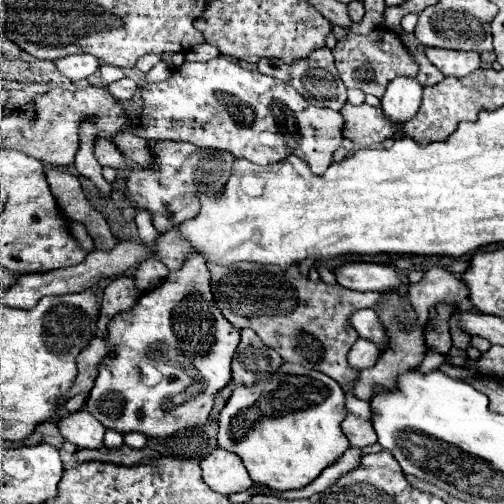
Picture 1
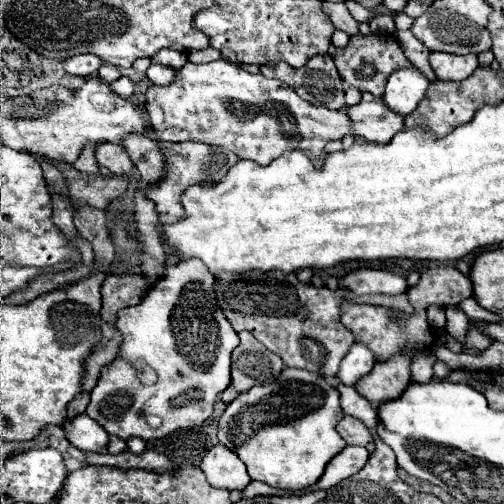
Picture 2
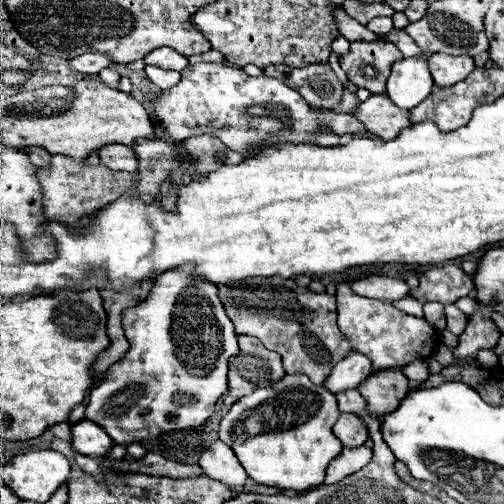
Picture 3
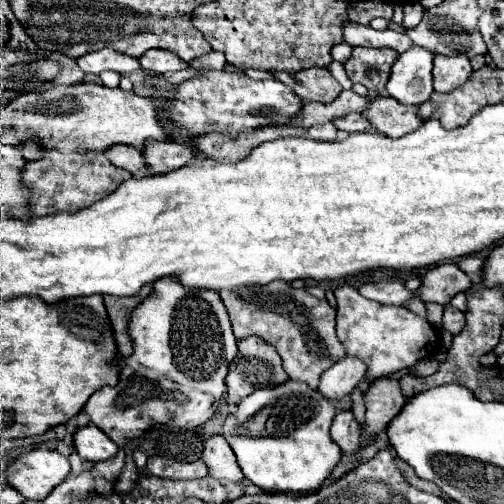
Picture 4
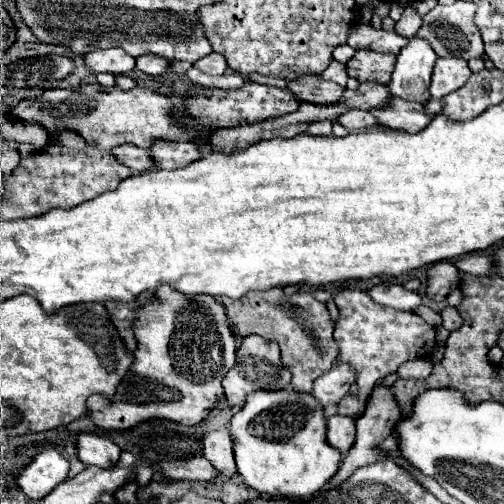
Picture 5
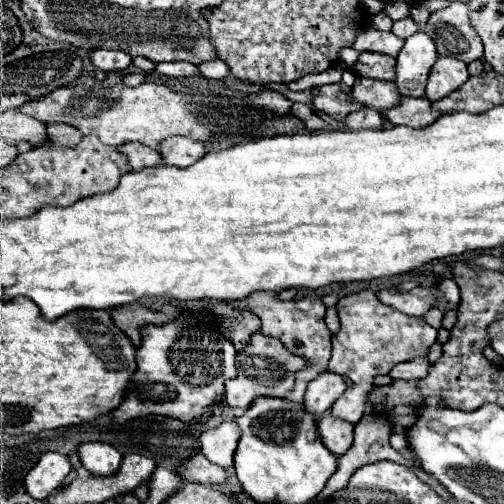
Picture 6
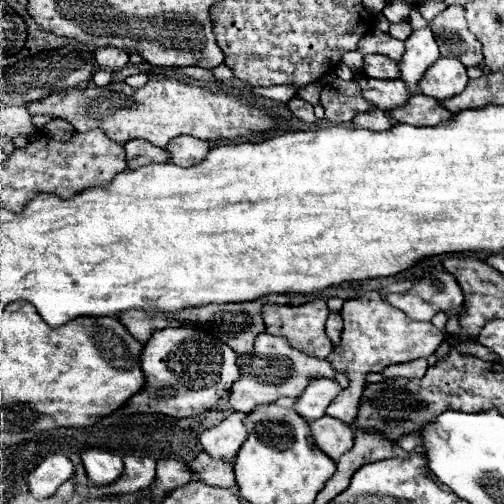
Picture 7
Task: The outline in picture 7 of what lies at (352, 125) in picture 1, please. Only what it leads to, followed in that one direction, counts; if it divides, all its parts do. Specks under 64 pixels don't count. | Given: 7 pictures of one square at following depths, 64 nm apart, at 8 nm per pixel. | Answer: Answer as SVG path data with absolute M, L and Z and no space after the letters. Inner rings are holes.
M414 94L404 106L392 110L392 118L412 126L440 126L454 120L454 114L446 110L440 100L424 94Z

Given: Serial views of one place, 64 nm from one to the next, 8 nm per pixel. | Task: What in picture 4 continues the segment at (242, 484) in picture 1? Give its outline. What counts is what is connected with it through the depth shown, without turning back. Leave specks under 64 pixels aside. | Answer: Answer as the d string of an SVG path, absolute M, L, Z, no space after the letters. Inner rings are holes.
M222 434L210 436L206 440L202 460L206 462L206 466L210 468L210 474L216 480L222 480L222 482L240 482L240 480L244 480L242 470L236 462L236 456L234 456L230 444L224 440Z

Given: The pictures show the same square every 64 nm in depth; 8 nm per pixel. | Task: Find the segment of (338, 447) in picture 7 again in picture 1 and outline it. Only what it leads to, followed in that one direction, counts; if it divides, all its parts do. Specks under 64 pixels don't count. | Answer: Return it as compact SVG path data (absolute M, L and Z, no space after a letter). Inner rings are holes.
M348 414L344 418L342 432L350 440L350 444L356 448L364 448L364 446L370 446L376 442L376 432L372 428L372 422L362 420L358 416L352 416L352 414Z

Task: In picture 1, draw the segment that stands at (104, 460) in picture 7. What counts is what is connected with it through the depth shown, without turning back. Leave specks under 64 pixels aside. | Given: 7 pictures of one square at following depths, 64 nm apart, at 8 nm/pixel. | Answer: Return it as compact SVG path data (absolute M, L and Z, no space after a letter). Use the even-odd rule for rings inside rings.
M86 410L74 412L58 422L60 434L78 448L102 448L106 428Z

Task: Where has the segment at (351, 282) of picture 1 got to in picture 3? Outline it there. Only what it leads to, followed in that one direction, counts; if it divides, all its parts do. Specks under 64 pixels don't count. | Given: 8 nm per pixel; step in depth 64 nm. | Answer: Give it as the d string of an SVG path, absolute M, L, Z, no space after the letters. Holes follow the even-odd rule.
M386 276L362 278L362 280L352 284L352 290L358 296L382 300L382 302L388 302L388 304L404 298L410 292L410 288L408 288L408 284L404 280L400 280L400 278L386 278Z

